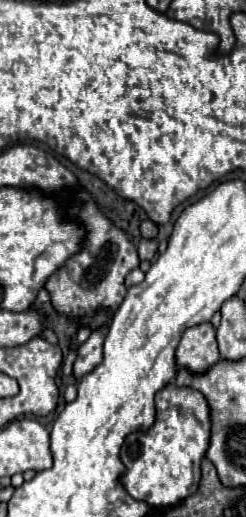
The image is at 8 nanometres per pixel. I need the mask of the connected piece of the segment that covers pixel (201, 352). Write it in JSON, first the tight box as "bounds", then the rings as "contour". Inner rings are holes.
{"bounds":[176,322,220,374],"contour":[[[210,322],[194,326],[184,332],[178,350],[176,350],[176,366],[184,368],[192,374],[208,372],[220,360],[216,334]]]}

